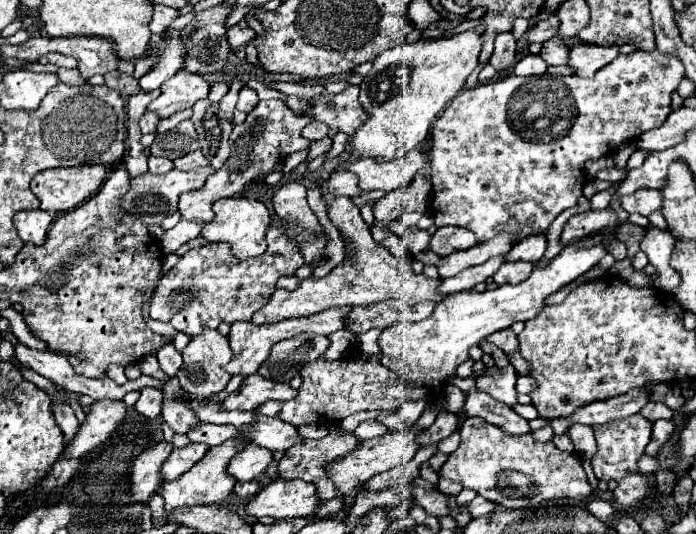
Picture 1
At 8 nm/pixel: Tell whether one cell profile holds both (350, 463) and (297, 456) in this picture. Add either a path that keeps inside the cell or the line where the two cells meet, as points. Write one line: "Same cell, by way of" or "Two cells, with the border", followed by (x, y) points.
Two cells, with the border (342, 495), (337, 490), (335, 483), (328, 477), (324, 465), (352, 452), (358, 446), (360, 440)

